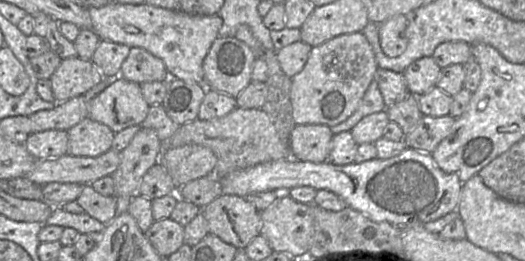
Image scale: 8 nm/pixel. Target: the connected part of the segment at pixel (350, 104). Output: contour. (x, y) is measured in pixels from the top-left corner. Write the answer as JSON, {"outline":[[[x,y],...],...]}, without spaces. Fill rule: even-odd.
{"outline":[[[362,32],[338,35],[311,48],[303,69],[291,78],[290,101],[295,125],[319,124],[329,127],[348,119],[357,109],[378,64]]]}

